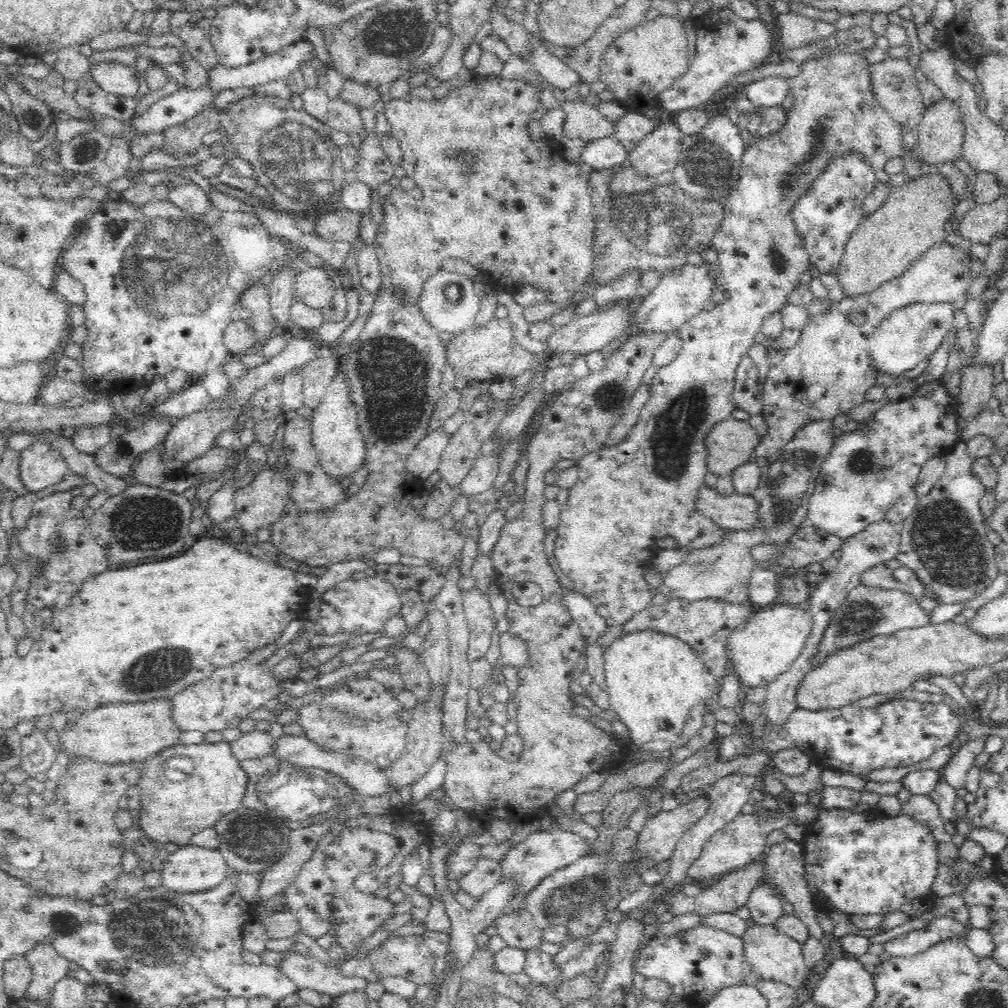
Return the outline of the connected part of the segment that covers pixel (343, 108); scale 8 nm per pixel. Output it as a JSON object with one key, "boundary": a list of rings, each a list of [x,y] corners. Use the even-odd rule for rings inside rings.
{"boundary":[[[340,98],[328,100],[328,114],[324,123],[335,131],[348,134],[364,134],[363,120],[360,108],[356,104],[346,102]]]}

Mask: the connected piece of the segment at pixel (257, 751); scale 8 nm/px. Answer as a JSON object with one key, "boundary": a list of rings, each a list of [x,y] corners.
{"boundary":[[[255,729],[245,732],[240,738],[231,742],[232,752],[241,760],[270,756],[275,751],[277,739],[270,730],[260,731]]]}

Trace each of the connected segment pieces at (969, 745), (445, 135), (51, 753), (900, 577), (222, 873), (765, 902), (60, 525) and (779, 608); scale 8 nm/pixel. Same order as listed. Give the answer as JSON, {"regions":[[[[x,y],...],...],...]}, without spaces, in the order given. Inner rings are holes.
{"regions":[[[[980,734],[978,738],[969,738],[964,745],[955,747],[952,758],[940,770],[940,775],[954,788],[962,788],[966,784],[966,774],[974,766],[978,754],[984,751],[986,734]]],[[[485,76],[476,84],[466,84],[462,88],[450,90],[442,98],[432,98],[432,100],[422,100],[412,94],[406,97],[391,99],[386,102],[386,119],[392,127],[391,135],[395,137],[401,150],[403,151],[403,169],[406,177],[410,177],[422,191],[422,199],[416,200],[410,192],[400,188],[393,188],[386,202],[382,204],[384,225],[376,230],[373,248],[380,258],[380,268],[386,283],[392,286],[393,298],[402,299],[402,305],[410,305],[419,308],[419,300],[424,283],[432,274],[440,271],[442,261],[449,257],[461,258],[470,262],[484,278],[498,286],[511,287],[513,285],[532,285],[535,288],[545,288],[548,296],[547,300],[552,302],[566,302],[572,292],[584,282],[593,272],[595,266],[594,243],[596,232],[598,232],[599,216],[598,206],[596,206],[596,191],[592,189],[592,170],[585,165],[572,164],[562,156],[562,148],[558,146],[556,140],[542,140],[541,137],[530,134],[528,124],[532,120],[532,114],[541,106],[541,95],[543,88],[527,81],[517,79],[506,79],[501,76]]],[[[36,730],[25,737],[21,737],[20,769],[26,778],[34,779],[36,775],[43,775],[50,770],[56,758],[56,751],[46,739],[46,732]]],[[[896,559],[866,570],[860,576],[859,586],[880,588],[881,590],[900,590],[914,597],[924,593],[924,588],[918,581],[918,577]]],[[[184,845],[163,866],[164,886],[170,891],[200,892],[218,886],[232,869],[218,848]]],[[[763,882],[758,884],[746,903],[751,915],[749,923],[774,927],[783,916],[786,916],[786,910],[784,910],[784,904],[778,895],[779,893]]],[[[68,490],[52,492],[38,498],[32,507],[27,526],[18,538],[24,553],[41,558],[47,564],[41,577],[31,579],[26,599],[38,609],[49,607],[56,610],[68,605],[81,582],[88,576],[107,570],[110,565],[104,550],[91,535],[91,528],[83,518],[82,511],[72,507],[70,502],[73,496],[74,493]]],[[[779,603],[749,615],[724,638],[724,655],[727,656],[728,671],[739,679],[744,689],[766,686],[788,670],[797,654],[800,654],[810,632],[811,620],[810,611],[806,606]]]]}

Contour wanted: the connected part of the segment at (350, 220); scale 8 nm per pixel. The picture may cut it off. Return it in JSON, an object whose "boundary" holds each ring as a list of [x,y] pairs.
{"boundary":[[[342,207],[329,209],[326,216],[315,220],[316,234],[326,240],[354,241],[361,235],[362,216],[358,212],[352,212]]]}

